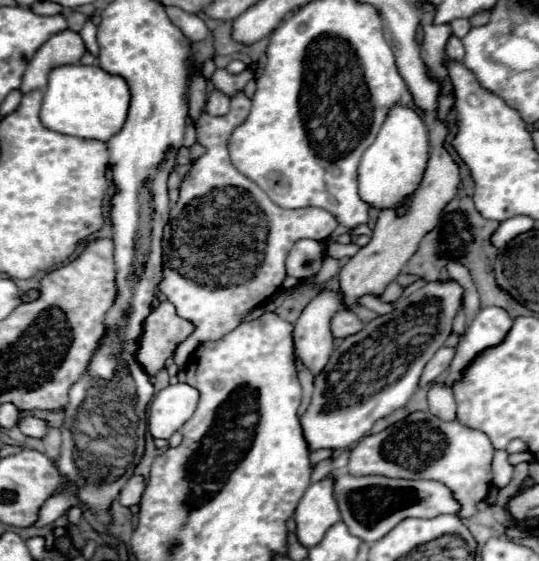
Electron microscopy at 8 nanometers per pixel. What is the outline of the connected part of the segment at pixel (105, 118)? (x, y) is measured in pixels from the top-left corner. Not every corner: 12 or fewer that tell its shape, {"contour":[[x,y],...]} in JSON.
{"contour":[[97,65],[49,75],[41,123],[105,143],[127,119],[129,87]]}

